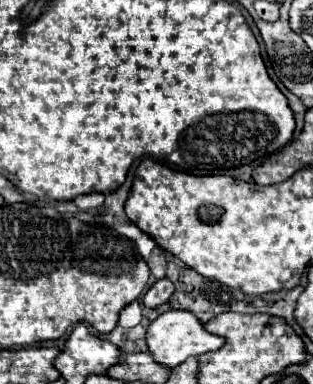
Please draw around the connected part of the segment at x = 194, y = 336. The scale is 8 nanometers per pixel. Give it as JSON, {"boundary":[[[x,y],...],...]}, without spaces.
{"boundary":[[[168,310],[168,312],[160,314],[150,324],[148,334],[146,334],[146,342],[148,342],[148,348],[150,348],[150,352],[152,352],[156,362],[162,362],[164,366],[176,368],[188,356],[200,356],[200,354],[206,354],[206,352],[222,348],[224,338],[216,336],[216,334],[210,334],[204,328],[204,324],[198,318],[194,318],[194,314],[190,314],[188,310]]]}

